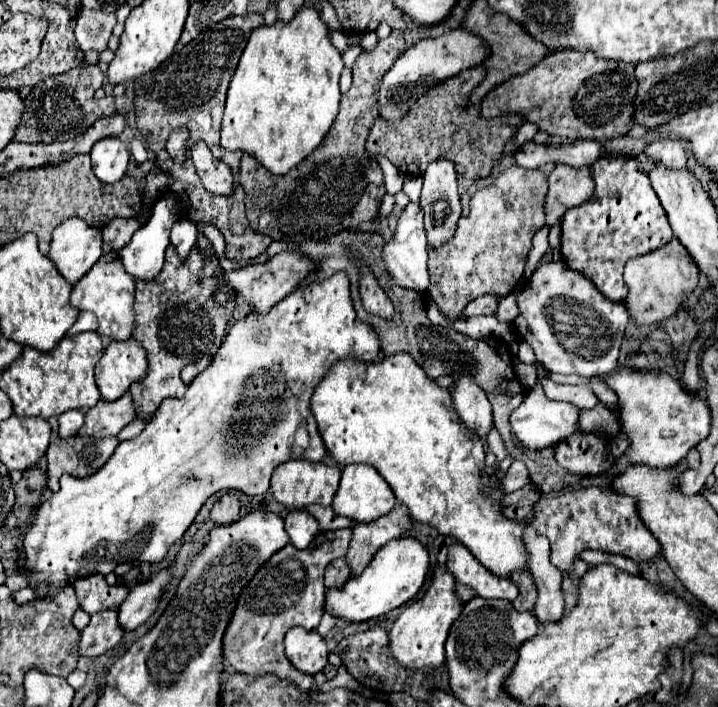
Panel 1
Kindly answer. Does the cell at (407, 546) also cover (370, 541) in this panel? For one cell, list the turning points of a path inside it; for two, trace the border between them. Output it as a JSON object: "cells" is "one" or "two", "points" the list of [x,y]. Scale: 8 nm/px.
{"cells":"two","points":[[349,578],[358,578],[382,545],[396,540],[399,536],[408,534]]}

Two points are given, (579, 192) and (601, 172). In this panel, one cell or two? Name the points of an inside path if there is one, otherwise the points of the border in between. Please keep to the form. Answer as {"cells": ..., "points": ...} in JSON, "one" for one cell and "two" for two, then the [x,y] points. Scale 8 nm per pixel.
{"cells":"two","points":[[561,225],[562,217],[568,209],[579,207],[593,195],[595,183],[591,178],[590,168]]}

